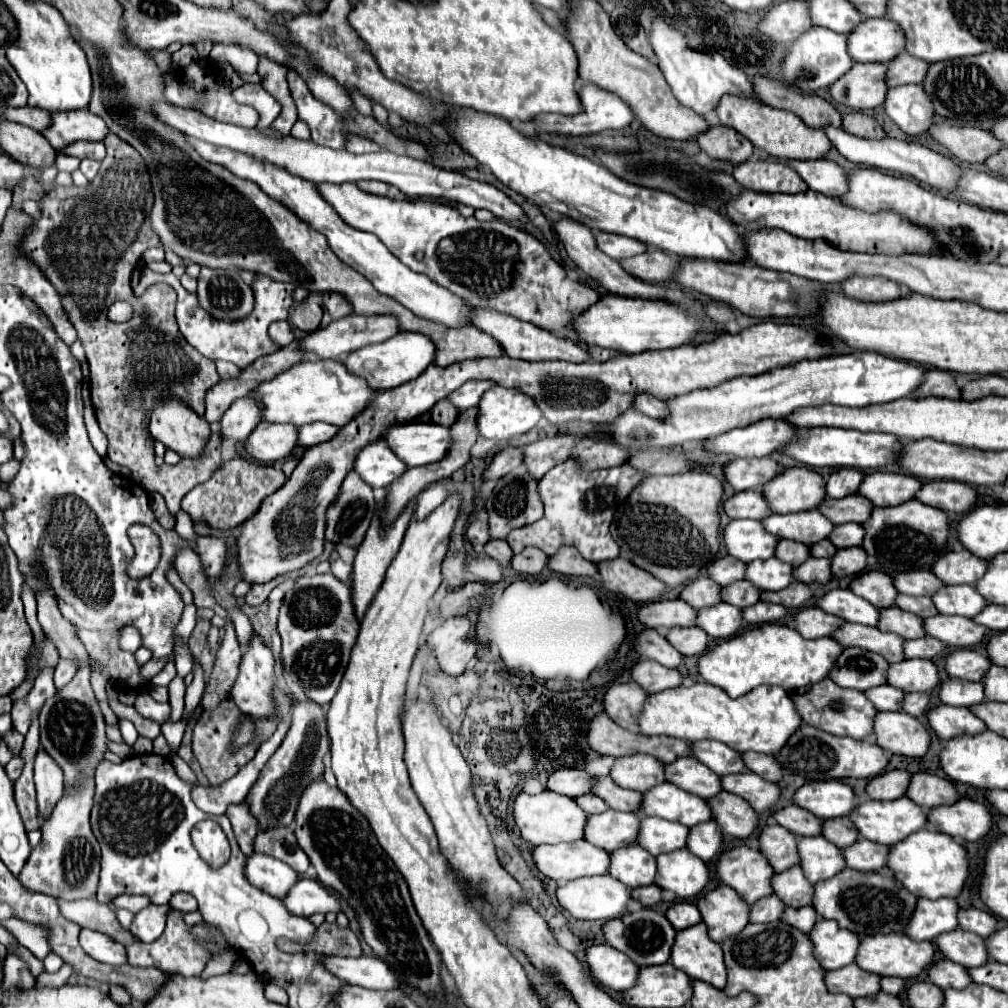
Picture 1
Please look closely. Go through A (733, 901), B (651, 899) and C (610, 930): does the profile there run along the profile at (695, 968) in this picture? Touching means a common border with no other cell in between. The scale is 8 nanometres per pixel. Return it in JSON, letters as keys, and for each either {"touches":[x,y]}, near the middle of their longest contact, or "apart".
{"A":{"touches":[708,935]},"B":"apart","C":{"touches":[671,946]}}

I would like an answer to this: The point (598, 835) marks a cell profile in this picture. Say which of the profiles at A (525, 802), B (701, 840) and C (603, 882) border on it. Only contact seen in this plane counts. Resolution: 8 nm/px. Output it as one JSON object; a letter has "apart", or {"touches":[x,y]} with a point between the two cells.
{"A":{"touches":[584,827]},"B":"apart","C":"apart"}

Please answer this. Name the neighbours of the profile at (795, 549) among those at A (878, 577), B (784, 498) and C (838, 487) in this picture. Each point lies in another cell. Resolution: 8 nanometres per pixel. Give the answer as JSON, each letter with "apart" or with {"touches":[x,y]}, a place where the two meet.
{"A":"apart","B":"apart","C":"apart"}

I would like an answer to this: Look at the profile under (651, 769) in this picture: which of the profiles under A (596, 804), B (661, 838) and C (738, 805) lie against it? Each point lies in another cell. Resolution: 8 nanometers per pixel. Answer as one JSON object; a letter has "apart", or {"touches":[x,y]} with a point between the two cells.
{"A":"apart","B":"apart","C":"apart"}

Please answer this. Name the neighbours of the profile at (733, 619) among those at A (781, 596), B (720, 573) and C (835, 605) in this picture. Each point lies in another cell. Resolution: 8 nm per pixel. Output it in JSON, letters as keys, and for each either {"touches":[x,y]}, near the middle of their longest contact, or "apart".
{"A":"apart","B":"apart","C":"apart"}

